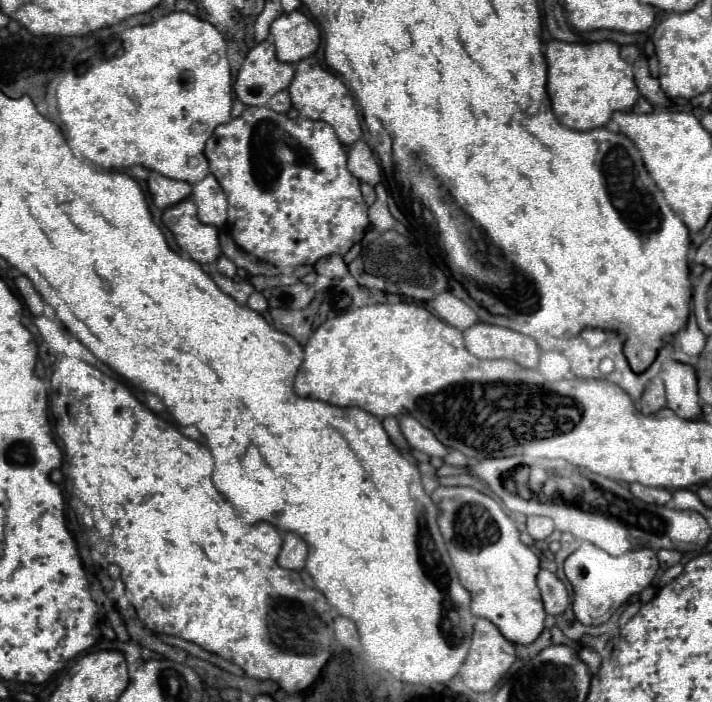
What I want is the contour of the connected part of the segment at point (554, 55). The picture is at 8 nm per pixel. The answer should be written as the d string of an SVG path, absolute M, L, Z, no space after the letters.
M552 40L545 49L547 92L552 102L552 112L560 124L572 130L592 130L606 126L614 112L632 110L640 92L634 82L632 66L622 58L616 42L568 44Z

